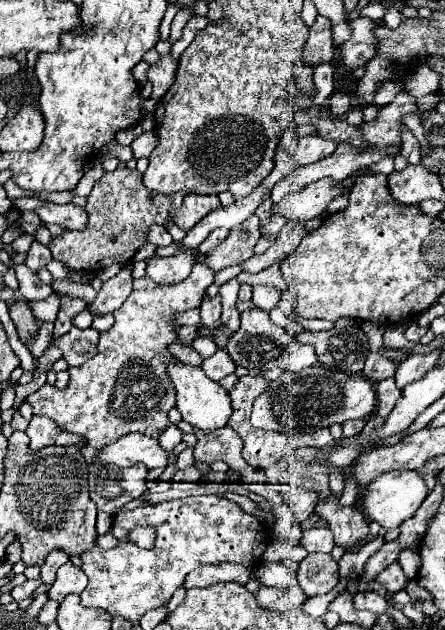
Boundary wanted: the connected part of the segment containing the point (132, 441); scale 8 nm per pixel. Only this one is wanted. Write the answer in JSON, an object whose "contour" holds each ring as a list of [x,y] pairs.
{"contour":[[[134,432],[126,434],[114,444],[104,446],[98,460],[116,466],[132,466],[136,462],[142,462],[146,468],[156,468],[166,466],[166,452],[160,448],[158,440]]]}

